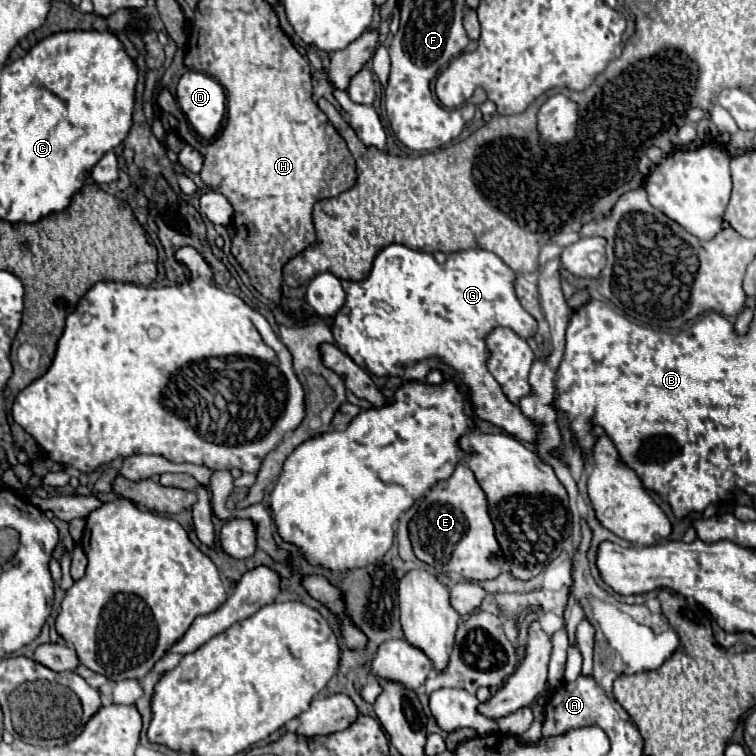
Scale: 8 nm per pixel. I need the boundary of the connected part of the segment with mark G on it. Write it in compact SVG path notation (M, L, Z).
M388 245L384 247L376 259L370 275L362 281L342 281L346 291L346 303L338 311L334 319L334 339L336 345L352 357L360 367L366 371L378 375L378 365L400 365L410 367L424 359L436 359L440 363L446 363L454 371L460 373L462 383L468 389L474 415L502 427L506 433L514 435L520 441L534 443L538 435L538 427L530 423L518 405L510 403L506 395L502 395L502 389L498 387L498 381L490 375L486 367L486 331L490 327L510 327L524 339L532 337L536 333L536 319L520 305L516 293L514 293L514 279L516 273L506 267L506 263L484 249L466 249L450 253L444 263L436 263L436 259L430 253L414 251L406 245Z

